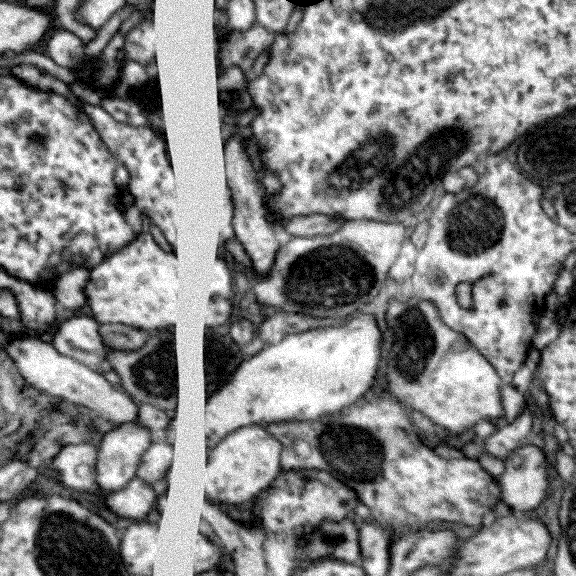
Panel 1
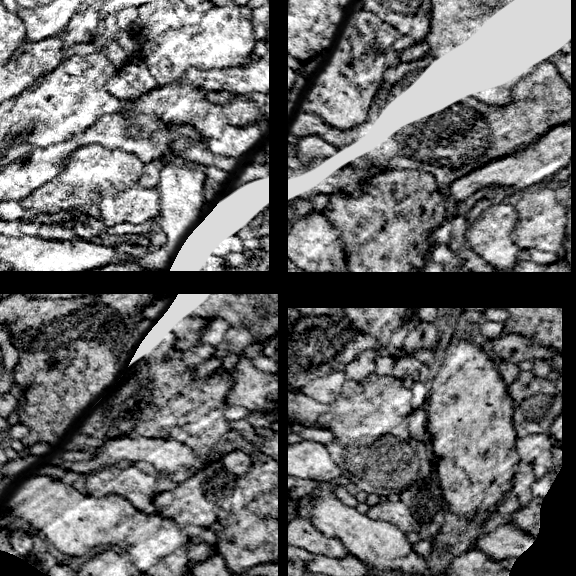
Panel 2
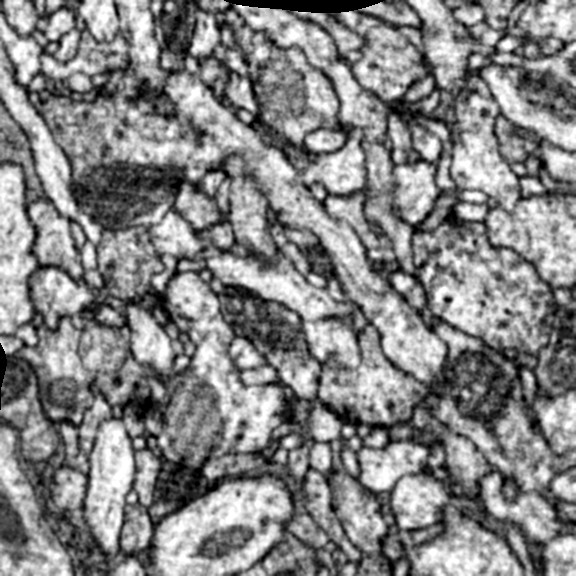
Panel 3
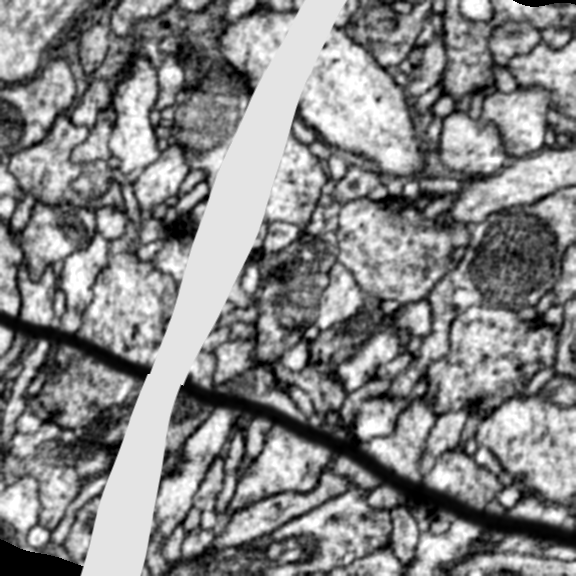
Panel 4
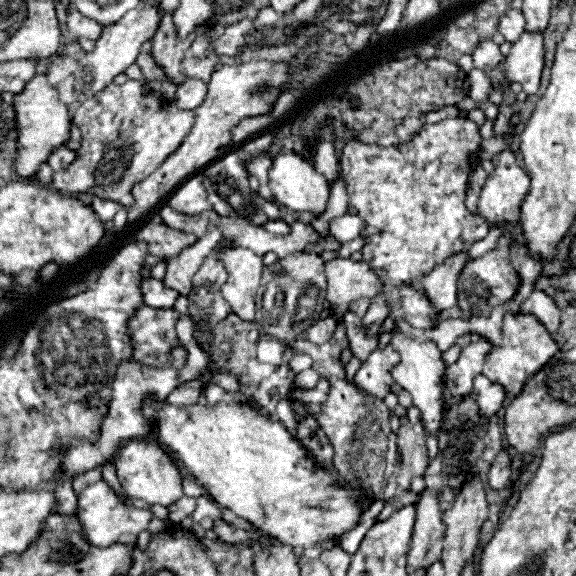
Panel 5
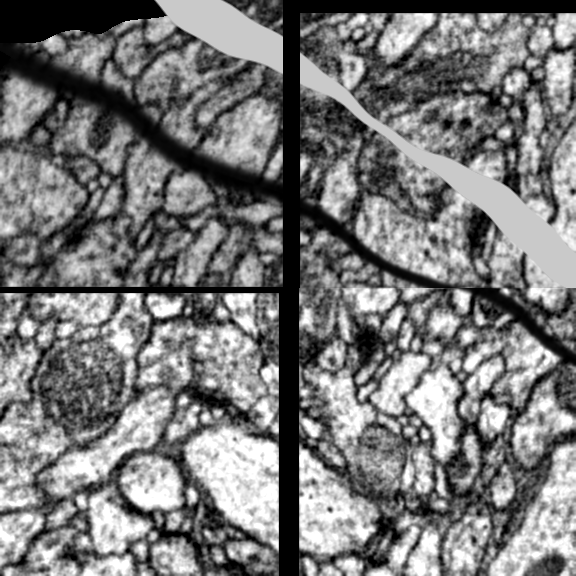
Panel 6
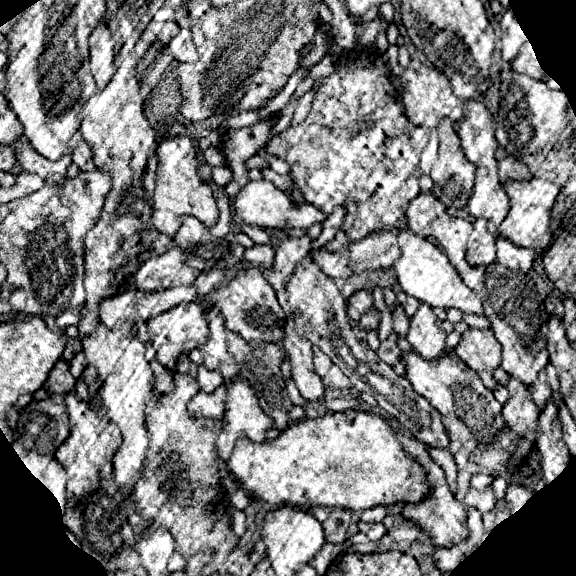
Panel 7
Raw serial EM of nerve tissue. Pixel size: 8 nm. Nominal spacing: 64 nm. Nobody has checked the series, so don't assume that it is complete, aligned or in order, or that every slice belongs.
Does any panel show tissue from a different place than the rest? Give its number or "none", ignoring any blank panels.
1

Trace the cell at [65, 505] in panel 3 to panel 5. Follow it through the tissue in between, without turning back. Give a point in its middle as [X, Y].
[500, 473]

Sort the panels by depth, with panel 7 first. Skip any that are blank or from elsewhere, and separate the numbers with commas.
7, 5, 6, 4, 2, 3

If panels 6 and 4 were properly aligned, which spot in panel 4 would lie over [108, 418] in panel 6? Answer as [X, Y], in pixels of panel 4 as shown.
[500, 218]

